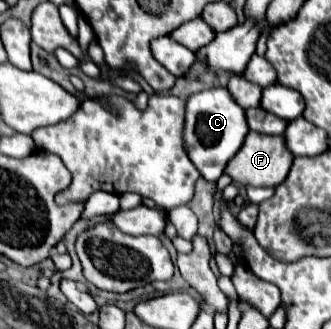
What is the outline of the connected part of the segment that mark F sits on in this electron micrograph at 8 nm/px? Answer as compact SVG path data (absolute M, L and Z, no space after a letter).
M248 132L240 152L228 162L228 168L224 168L224 174L228 174L234 184L242 184L242 186L278 186L288 176L292 160L294 156L286 150L282 136Z

